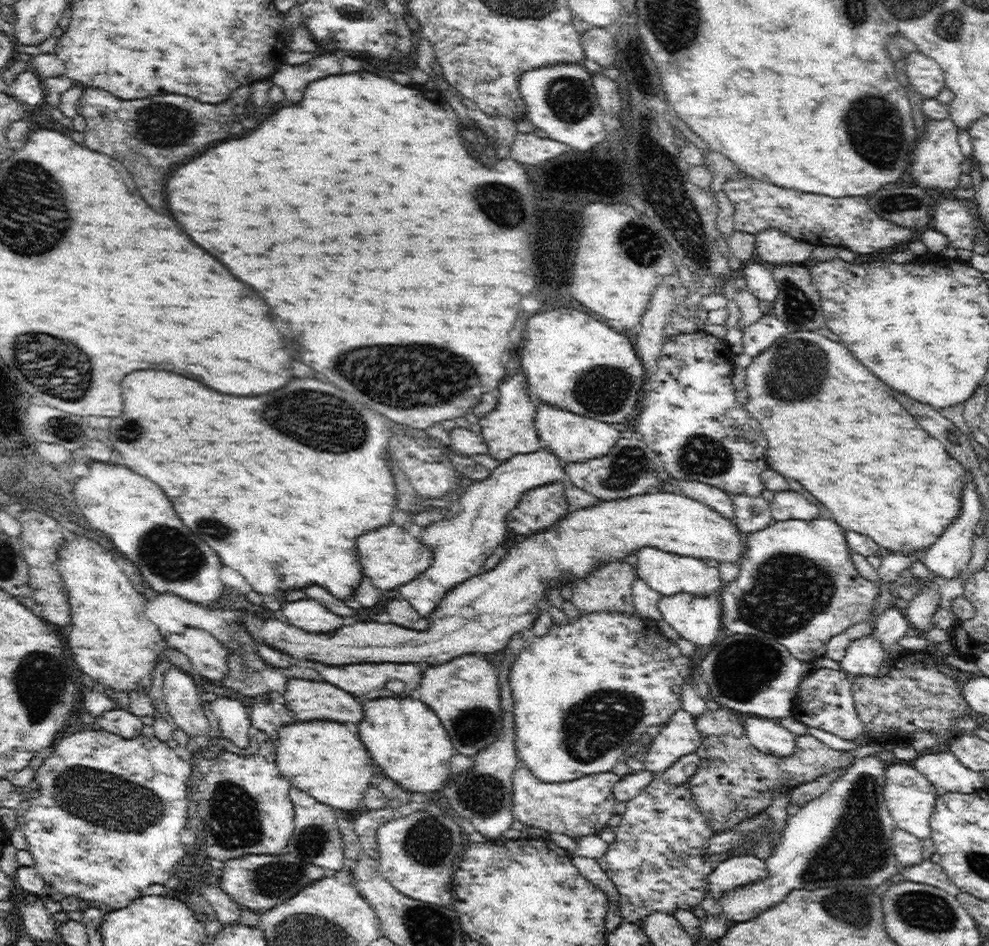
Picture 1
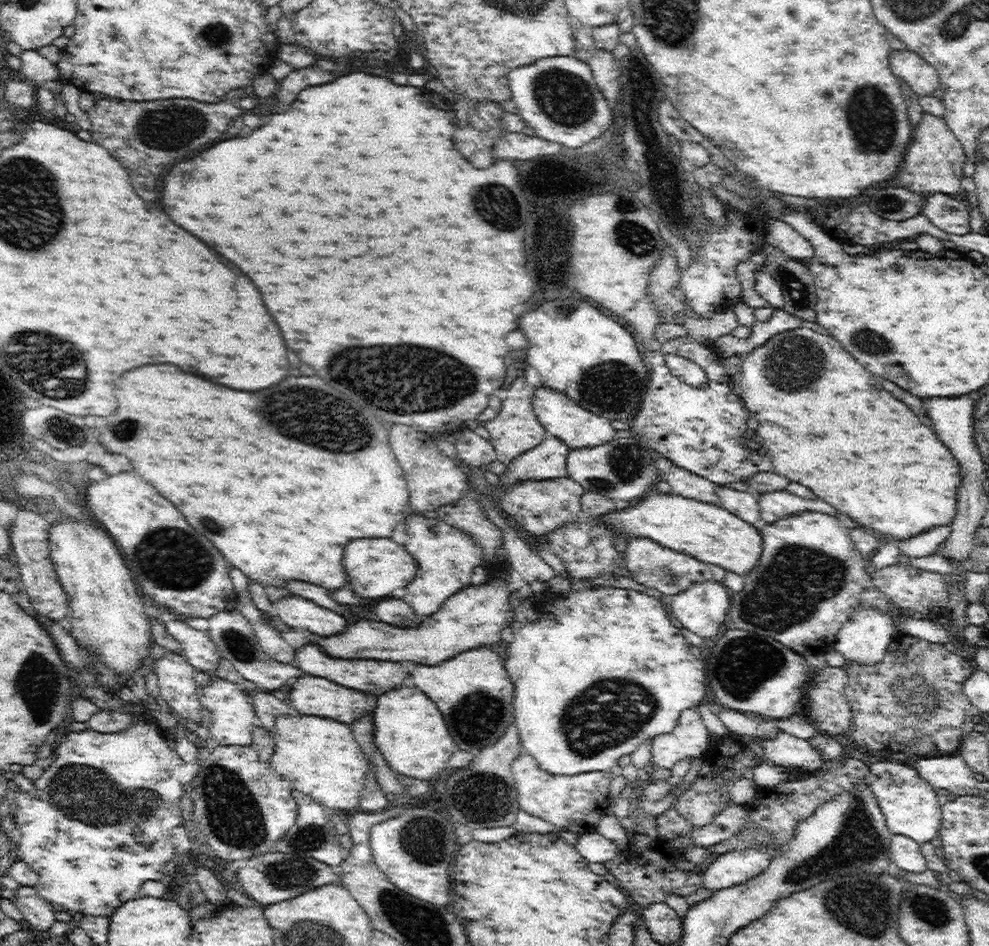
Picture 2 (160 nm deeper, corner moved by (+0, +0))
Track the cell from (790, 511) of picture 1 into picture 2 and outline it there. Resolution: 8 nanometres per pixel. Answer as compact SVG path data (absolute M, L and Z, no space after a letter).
M786 489L760 494L758 497L761 524L770 524L778 519L783 519L805 510L818 511L832 516L835 516L837 511L828 502L824 502L824 500L816 498L816 496L808 500L792 494Z

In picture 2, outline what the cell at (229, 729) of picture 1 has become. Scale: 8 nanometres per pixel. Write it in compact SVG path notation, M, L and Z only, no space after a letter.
M212 675L208 686L197 686L197 693L201 706L210 711L212 724L209 727L209 737L219 745L248 746L252 740L252 733L257 725L256 713L245 688Z

